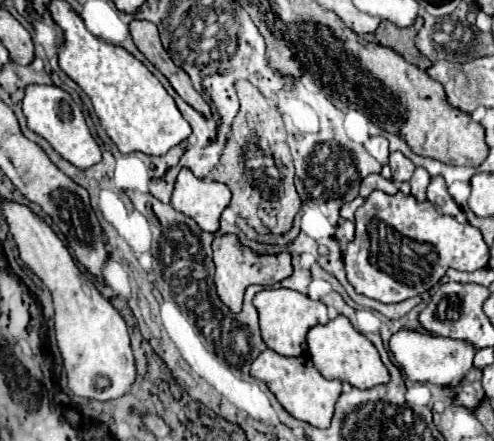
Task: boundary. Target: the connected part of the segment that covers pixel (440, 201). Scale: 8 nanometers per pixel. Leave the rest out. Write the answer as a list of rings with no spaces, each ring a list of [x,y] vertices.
[[[432,177],[430,185],[428,185],[428,201],[444,215],[458,215],[460,207],[456,205],[456,201],[450,197],[446,183],[442,177]]]

